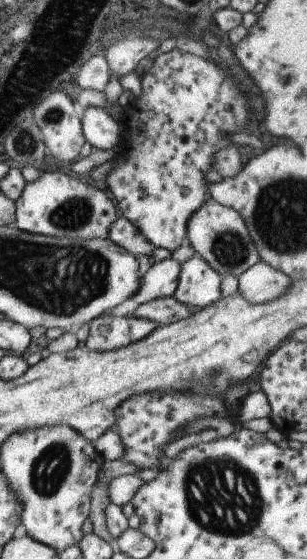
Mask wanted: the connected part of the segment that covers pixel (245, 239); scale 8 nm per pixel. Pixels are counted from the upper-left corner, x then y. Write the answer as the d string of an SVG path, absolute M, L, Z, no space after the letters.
M210 200L194 213L187 225L187 236L195 253L201 255L222 279L227 275L239 278L242 273L261 261L242 216L235 209L218 202Z

